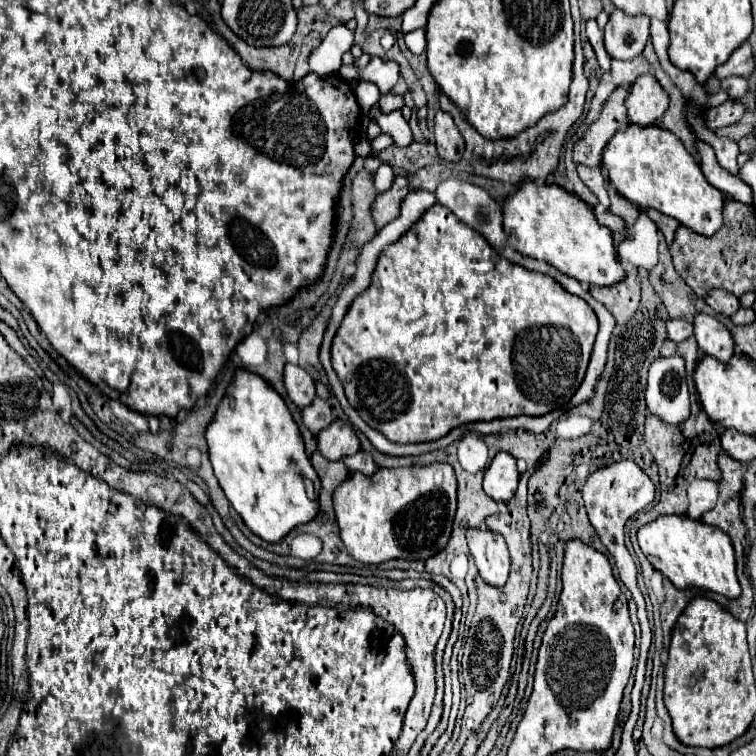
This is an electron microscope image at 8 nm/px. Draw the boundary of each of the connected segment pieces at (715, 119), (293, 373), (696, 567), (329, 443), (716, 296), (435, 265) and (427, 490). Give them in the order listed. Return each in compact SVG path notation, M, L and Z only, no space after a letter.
M732 100L728 104L720 104L716 108L710 108L706 112L706 124L710 130L714 130L718 126L728 126L732 122L740 122L744 114L746 114L746 106L740 100Z
M286 364L284 368L284 386L286 392L290 396L290 400L302 410L308 404L312 404L312 400L316 398L316 388L314 388L314 380L310 378L310 374L306 370L302 370L296 364Z
M658 516L654 522L638 530L638 542L650 564L662 572L676 588L704 588L726 598L740 596L736 578L734 548L728 534L688 516Z
M334 420L318 434L318 450L328 460L342 460L360 450L360 440L348 422Z
M710 290L708 294L706 294L706 304L710 306L710 308L714 308L718 314L734 314L738 308L740 308L740 304L738 304L738 298L734 296L734 294L730 294L730 292L726 292L726 290Z
M436 204L430 210L426 210L426 214L418 220L418 224L414 224L396 244L388 246L380 254L370 288L354 300L342 326L336 332L336 338L332 344L332 366L336 368L336 374L340 376L340 382L344 384L350 404L360 412L364 422L372 424L372 428L376 428L378 432L382 432L388 440L396 444L432 442L436 438L446 436L452 428L468 422L510 418L520 414L544 416L552 410L568 406L570 398L574 396L574 392L584 380L586 366L596 340L596 332L598 332L596 314L582 298L572 296L570 292L564 292L564 288L560 288L560 284L556 284L556 280L552 280L550 276L530 272L506 260L488 244L484 236L480 236L470 226L466 226L452 210Z
M450 464L410 466L410 468L378 468L370 478L364 474L352 474L334 492L336 522L340 526L340 538L352 558L362 564L382 564L394 558L428 560L438 554L452 532L456 512L456 476Z

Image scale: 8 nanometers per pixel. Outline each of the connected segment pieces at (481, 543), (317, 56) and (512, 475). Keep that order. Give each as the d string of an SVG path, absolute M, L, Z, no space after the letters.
M472 530L466 538L482 580L502 588L510 572L510 556L504 536L492 530Z
M344 24L332 28L320 46L310 54L310 70L318 76L336 74L342 64L342 54L354 44L354 32Z
M498 452L484 472L484 492L496 502L508 502L516 494L518 478L516 458L508 452Z

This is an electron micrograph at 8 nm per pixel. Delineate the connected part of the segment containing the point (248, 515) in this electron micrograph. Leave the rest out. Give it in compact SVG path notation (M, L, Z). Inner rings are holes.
M236 372L206 430L206 442L222 490L256 536L280 542L294 526L310 522L318 514L318 502L312 504L308 498L304 478L314 482L316 492L320 478L304 452L302 434L282 396L258 374Z

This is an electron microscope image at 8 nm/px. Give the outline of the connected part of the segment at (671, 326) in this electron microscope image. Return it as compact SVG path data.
M670 318L666 322L666 328L668 328L668 338L674 340L674 342L680 342L680 340L686 340L688 336L692 336L692 322L684 320L684 318Z

